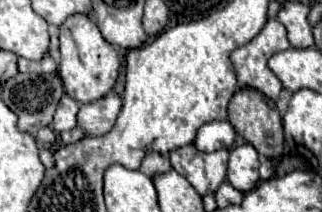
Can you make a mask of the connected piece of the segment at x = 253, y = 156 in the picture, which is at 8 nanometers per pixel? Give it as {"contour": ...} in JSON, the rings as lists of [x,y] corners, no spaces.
{"contour":[[[250,143],[238,145],[230,149],[230,161],[228,161],[228,181],[242,193],[252,191],[260,177],[258,177],[258,153]]]}

